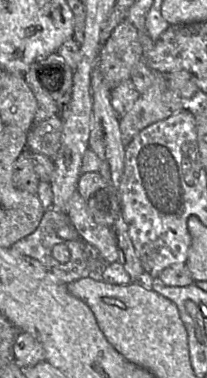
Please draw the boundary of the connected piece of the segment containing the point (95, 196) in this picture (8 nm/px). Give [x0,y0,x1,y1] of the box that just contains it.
[78,172,122,228]

